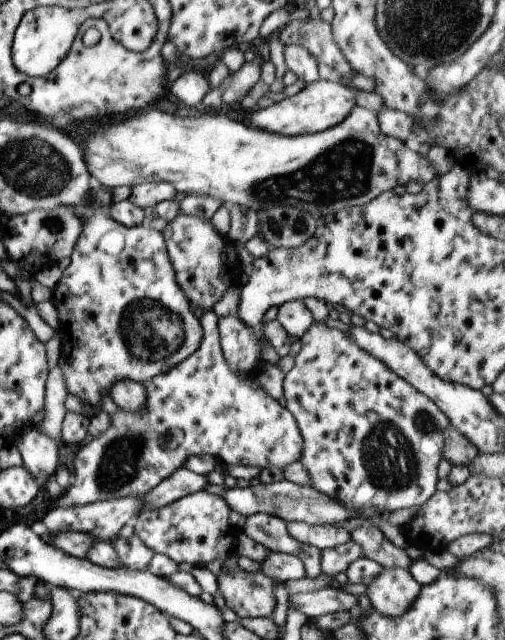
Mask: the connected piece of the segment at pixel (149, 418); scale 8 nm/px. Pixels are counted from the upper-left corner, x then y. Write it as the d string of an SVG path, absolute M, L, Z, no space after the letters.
M214 310L201 314L199 320L203 327L203 338L200 347L169 372L144 384L147 395L144 409L130 413L119 408L110 416L110 427L80 448L74 460L72 484L56 499L57 507L82 507L108 499L146 495L194 456L211 455L225 465L256 466L261 470L282 470L301 460L303 437L294 416L255 382L253 373L245 376L244 373L233 372L221 350L217 327L219 317Z

